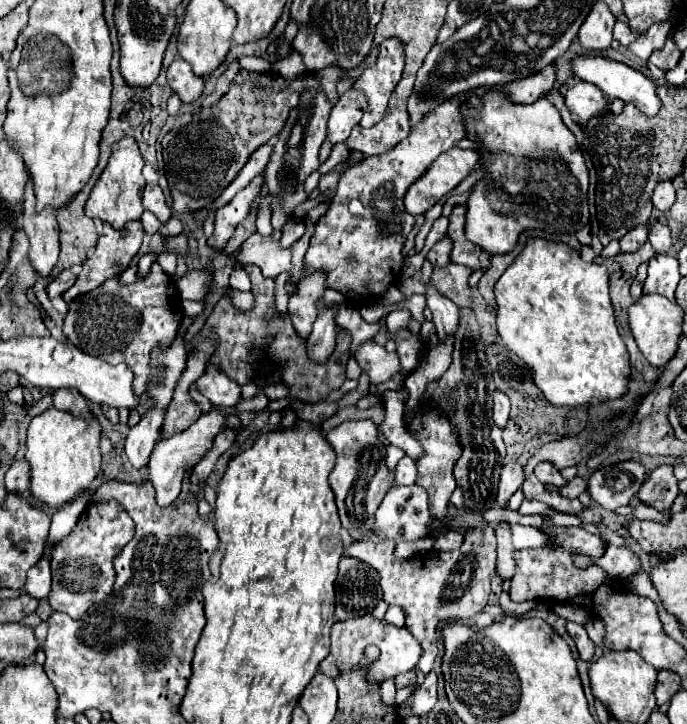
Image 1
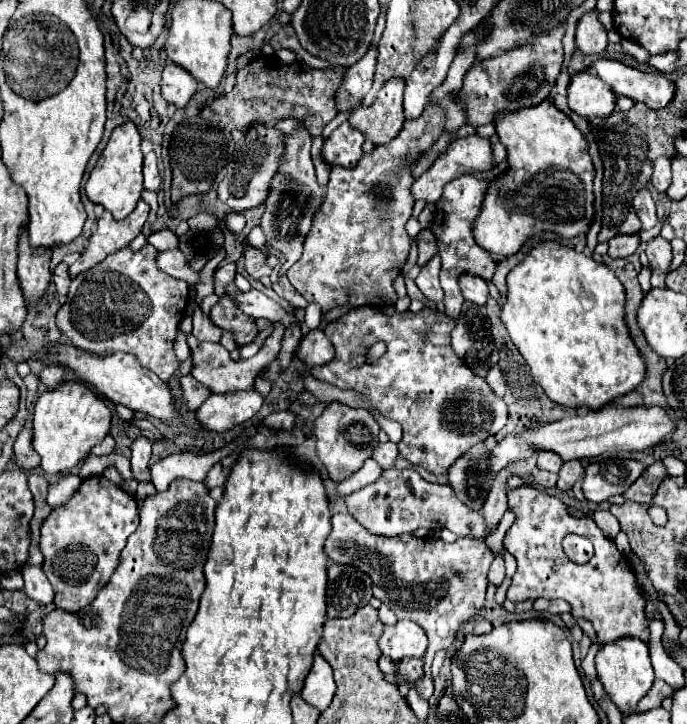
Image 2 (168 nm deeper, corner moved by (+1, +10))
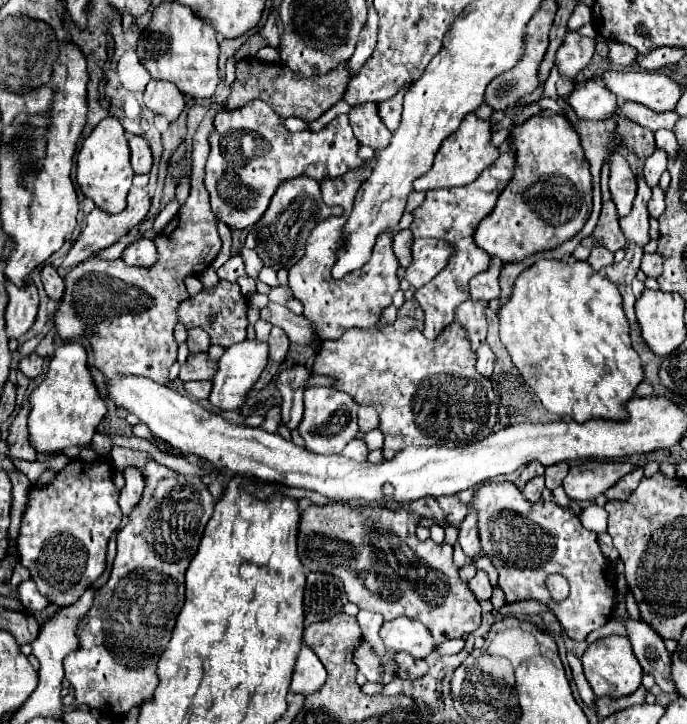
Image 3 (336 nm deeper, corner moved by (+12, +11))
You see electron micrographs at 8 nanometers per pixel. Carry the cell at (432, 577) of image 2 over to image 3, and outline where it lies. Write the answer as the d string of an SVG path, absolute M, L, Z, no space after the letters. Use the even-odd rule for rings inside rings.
M330 502L324 506L308 506L300 516L298 526L298 556L308 572L324 572L342 580L344 592L350 602L360 610L378 612L388 618L408 616L420 620L434 636L436 642L450 638L462 638L480 626L480 604L458 576L458 568L452 564L452 546L436 544L432 540L418 540L416 529L423 517L408 510L388 508L350 508L348 504Z

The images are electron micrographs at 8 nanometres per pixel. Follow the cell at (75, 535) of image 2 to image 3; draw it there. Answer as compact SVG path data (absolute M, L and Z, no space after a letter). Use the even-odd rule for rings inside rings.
M108 456L96 458L92 464L76 458L64 470L56 474L52 484L44 488L32 486L28 492L28 504L22 516L20 534L18 534L18 556L20 564L28 568L30 578L34 580L36 588L58 606L74 604L88 586L92 586L106 568L106 548L112 532L122 522L122 512L118 506L118 488L112 482L112 462Z

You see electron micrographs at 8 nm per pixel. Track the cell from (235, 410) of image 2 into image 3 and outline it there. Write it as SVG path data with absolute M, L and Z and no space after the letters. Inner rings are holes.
M246 338L244 342L232 344L230 348L226 348L226 352L222 354L218 362L218 372L214 376L214 388L208 398L210 404L220 410L238 410L244 404L246 394L250 392L254 382L260 378L266 362L268 362L268 344L258 338Z

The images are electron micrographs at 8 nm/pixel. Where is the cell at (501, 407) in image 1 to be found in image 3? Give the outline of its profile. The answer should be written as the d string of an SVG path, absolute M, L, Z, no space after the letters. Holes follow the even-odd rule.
M482 344L478 350L478 360L476 360L476 370L482 374L482 376L492 376L492 368L494 368L494 352L490 350L488 344Z

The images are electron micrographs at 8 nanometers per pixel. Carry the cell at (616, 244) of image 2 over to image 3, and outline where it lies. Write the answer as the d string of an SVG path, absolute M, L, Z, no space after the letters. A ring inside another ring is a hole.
M592 248L592 252L590 252L586 262L598 272L604 266L610 266L614 262L614 254L610 250L606 250L606 248Z

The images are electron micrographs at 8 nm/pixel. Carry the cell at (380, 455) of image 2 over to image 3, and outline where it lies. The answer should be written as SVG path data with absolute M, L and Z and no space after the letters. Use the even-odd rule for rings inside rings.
M350 440L342 452L342 456L348 456L356 462L364 462L368 456L368 448L364 446L364 440Z

